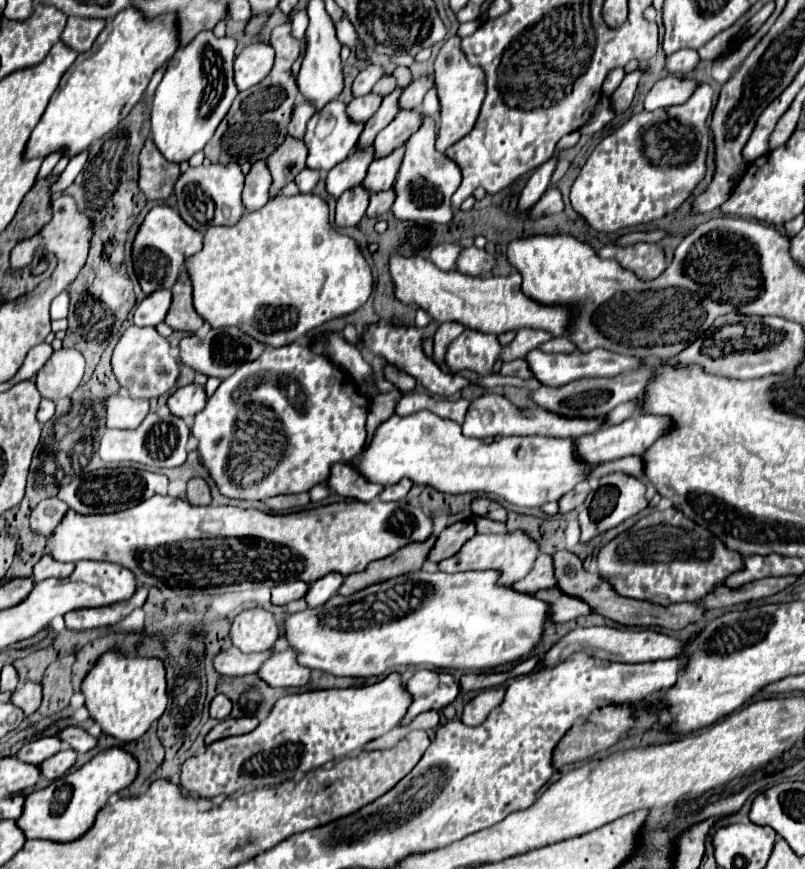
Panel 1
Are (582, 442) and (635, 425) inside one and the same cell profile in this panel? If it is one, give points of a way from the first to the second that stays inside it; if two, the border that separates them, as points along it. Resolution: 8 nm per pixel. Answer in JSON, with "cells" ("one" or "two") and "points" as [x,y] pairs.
{"cells":"one","points":[[597,445]]}

